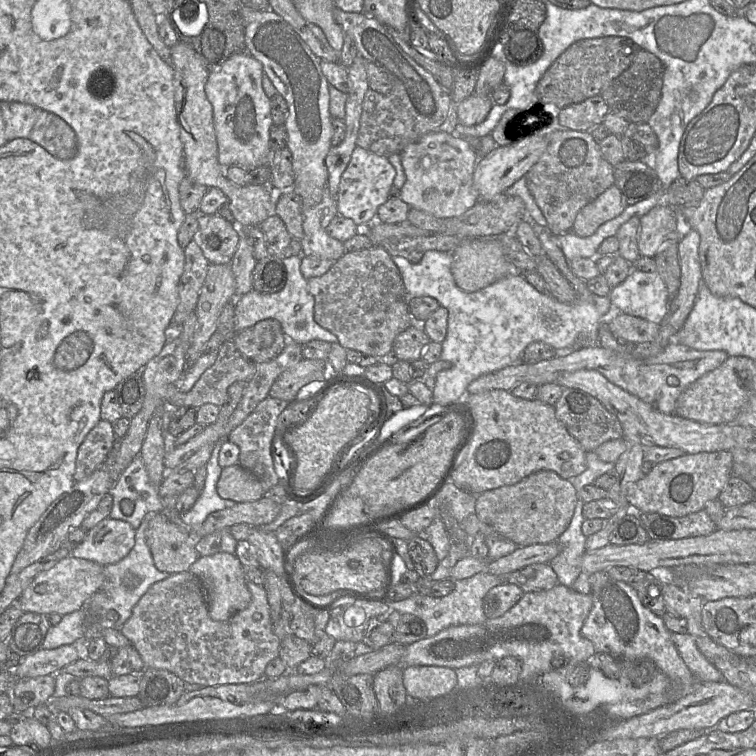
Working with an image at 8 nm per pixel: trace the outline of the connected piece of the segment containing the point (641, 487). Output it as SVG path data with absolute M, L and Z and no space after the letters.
M729 451L683 454L659 464L636 482L628 503L632 511L684 517L702 510L706 502L718 498L732 475L733 456Z

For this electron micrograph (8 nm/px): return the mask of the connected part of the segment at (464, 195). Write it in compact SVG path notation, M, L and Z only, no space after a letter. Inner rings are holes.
M433 131L407 145L400 157L406 180L400 189L399 198L410 208L438 219L450 219L462 215L478 202L479 197L473 185L478 155L464 137Z

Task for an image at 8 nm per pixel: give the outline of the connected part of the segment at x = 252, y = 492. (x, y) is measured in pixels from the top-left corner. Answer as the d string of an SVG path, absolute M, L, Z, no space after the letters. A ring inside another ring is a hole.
M240 464L222 468L216 485L217 493L235 502L251 502L265 495L259 479Z

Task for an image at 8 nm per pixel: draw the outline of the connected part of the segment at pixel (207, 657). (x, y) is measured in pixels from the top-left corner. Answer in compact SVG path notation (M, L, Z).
M189 571L170 574L146 591L120 631L139 652L145 667L171 671L184 682L200 686L256 682L265 677L267 664L279 656L280 639L272 628L269 603L263 585L247 579L247 587L251 593L250 604L226 621L215 621L209 616L201 581Z

